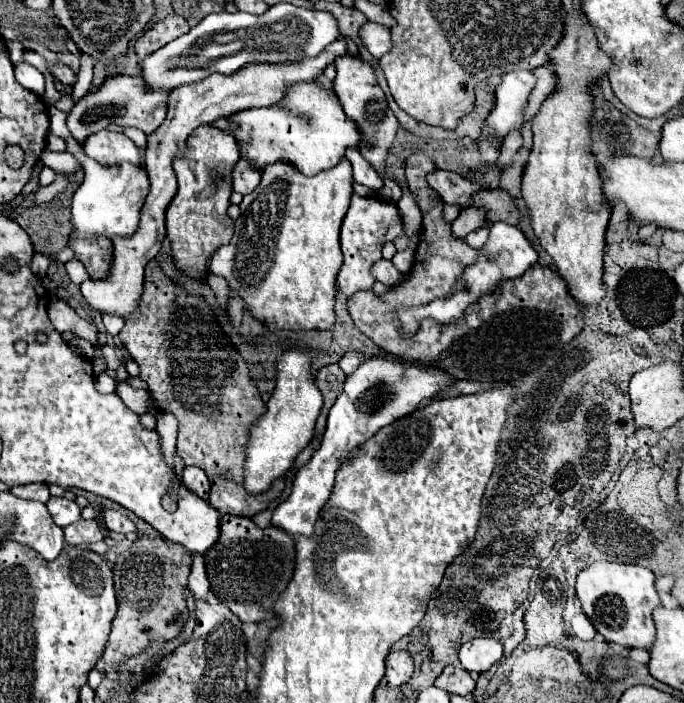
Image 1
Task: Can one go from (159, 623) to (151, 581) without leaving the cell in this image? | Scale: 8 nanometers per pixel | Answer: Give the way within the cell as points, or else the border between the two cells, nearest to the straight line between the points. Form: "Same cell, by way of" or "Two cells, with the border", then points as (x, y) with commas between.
Same cell, by way of (155, 602)

